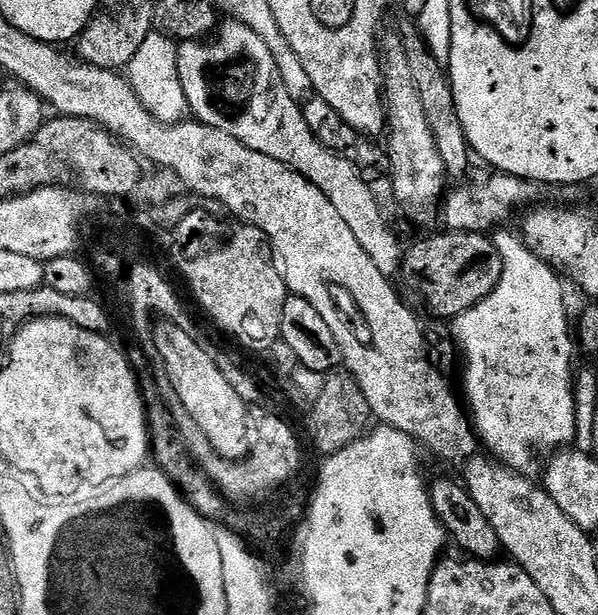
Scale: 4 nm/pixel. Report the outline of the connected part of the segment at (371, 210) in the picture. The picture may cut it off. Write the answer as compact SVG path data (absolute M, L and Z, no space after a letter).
M228 21L228 24L223 27L224 24L215 36L216 43L210 44L209 47L203 47L205 44L200 41L188 41L179 48L176 57L178 77L186 93L189 112L206 126L218 129L222 133L230 133L230 137L234 137L239 143L245 143L250 149L266 157L274 157L274 161L282 161L288 167L293 167L302 177L306 177L318 189L322 189L330 205L338 209L342 221L350 225L354 237L358 237L358 245L366 249L374 265L378 265L382 274L389 277L395 276L395 271L397 274L402 267L402 246L400 247L399 241L388 229L388 223L380 212L380 203L376 200L375 193L368 188L371 187L369 180L363 179L359 167L343 159L332 148L324 147L314 137L314 133L310 133L310 125L306 125L301 104L287 93L274 57L271 56L266 43L245 23Z

